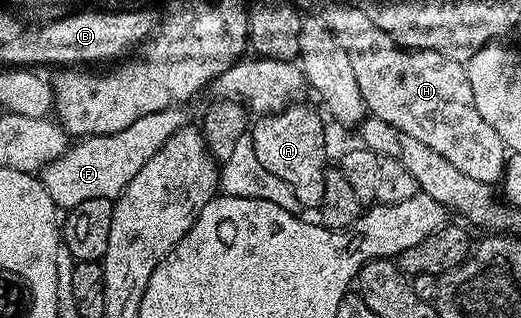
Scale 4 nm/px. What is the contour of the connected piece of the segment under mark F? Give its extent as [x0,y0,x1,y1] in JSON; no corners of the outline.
[42,106,189,210]

